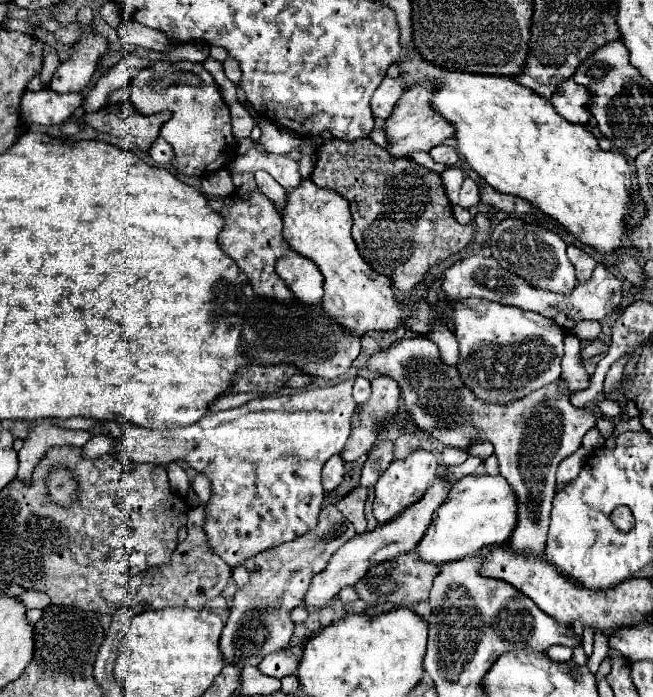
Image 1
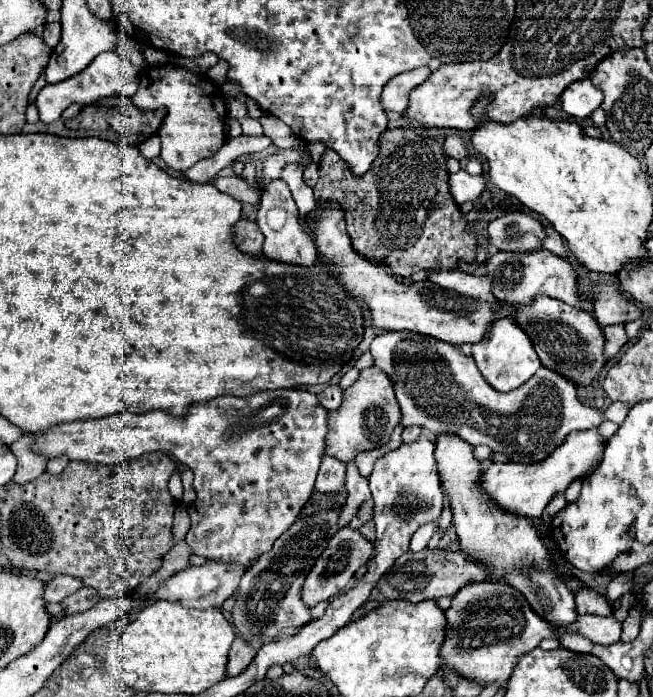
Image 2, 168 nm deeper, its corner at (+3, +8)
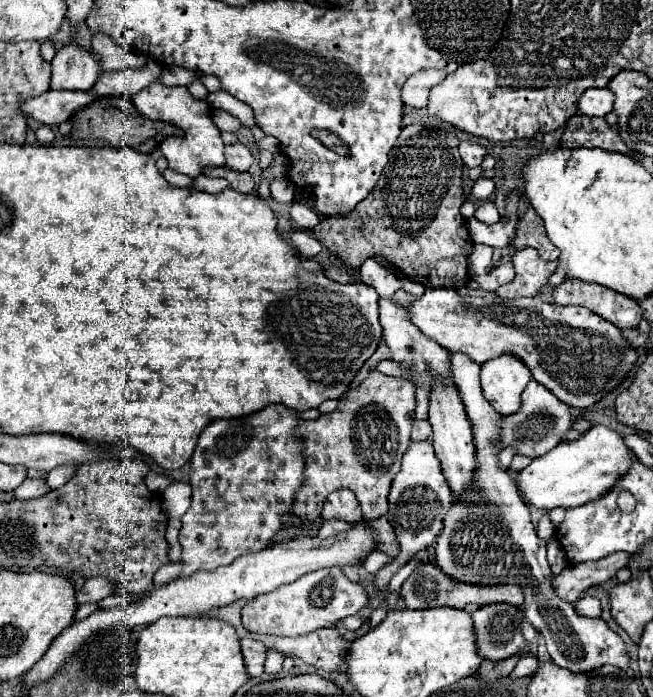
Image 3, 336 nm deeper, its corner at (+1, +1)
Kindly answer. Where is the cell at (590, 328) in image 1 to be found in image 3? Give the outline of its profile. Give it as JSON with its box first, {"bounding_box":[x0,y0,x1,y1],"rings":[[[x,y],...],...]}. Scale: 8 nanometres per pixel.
{"bounding_box":[407,288,637,408],"rings":[[[427,288],[419,300],[411,302],[407,314],[427,338],[451,354],[467,354],[477,364],[503,352],[517,354],[537,382],[577,408],[587,408],[615,390],[637,362],[637,352],[623,340],[621,330],[581,306],[547,304],[539,298],[505,302],[495,294],[461,296],[453,288]]]}

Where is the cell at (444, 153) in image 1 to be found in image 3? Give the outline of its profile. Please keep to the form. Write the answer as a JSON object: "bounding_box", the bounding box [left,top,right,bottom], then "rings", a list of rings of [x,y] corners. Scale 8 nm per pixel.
{"bounding_box":[459,142,487,168],"rings":[[[459,142],[459,154],[461,154],[461,160],[465,162],[465,166],[475,168],[483,162],[483,156],[487,154],[487,150],[473,142]]]}

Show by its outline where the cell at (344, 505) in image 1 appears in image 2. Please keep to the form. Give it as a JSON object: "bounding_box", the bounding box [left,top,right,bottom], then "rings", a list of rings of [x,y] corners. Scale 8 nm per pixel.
{"bounding_box":[349,499,373,529],"rings":[[[369,499],[367,503],[363,503],[363,507],[359,509],[359,513],[353,517],[353,521],[349,523],[351,529],[359,529],[361,525],[365,525],[369,519],[373,519],[373,499]]]}

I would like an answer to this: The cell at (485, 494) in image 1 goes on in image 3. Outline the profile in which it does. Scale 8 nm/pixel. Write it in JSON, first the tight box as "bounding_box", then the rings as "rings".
{"bounding_box":[515,426,631,512],"rings":[[[593,426],[579,440],[561,442],[549,454],[531,460],[527,468],[517,472],[515,486],[519,490],[519,496],[537,510],[549,512],[559,506],[581,506],[605,494],[613,486],[615,478],[629,468],[629,458],[631,450],[625,446],[623,438],[617,432],[607,426]]]}

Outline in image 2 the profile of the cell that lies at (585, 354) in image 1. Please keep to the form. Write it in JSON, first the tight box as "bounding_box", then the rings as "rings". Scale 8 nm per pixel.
{"bounding_box":[603,325,627,359],"rings":[[[611,325],[611,327],[603,327],[605,333],[605,355],[609,359],[617,357],[621,353],[621,349],[627,345],[627,333],[625,333],[625,325]]]}

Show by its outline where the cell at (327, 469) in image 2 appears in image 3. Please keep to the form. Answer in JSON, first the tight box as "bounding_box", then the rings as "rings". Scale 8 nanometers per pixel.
{"bounding_box":[323,488,363,522],"rings":[[[341,488],[341,490],[335,490],[329,494],[325,506],[323,506],[323,518],[329,520],[329,518],[345,518],[349,522],[361,522],[363,516],[361,516],[361,504],[357,500],[357,496],[347,490],[347,488]]]}

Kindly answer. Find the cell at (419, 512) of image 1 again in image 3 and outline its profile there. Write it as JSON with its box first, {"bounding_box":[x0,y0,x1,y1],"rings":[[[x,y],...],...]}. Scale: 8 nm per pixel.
{"bounding_box":[243,566,367,636],"rings":[[[327,566],[303,574],[297,582],[281,586],[265,596],[249,600],[243,608],[243,626],[259,634],[299,636],[319,628],[331,628],[339,618],[353,616],[367,604],[367,592],[355,582],[347,580],[341,566]]]}

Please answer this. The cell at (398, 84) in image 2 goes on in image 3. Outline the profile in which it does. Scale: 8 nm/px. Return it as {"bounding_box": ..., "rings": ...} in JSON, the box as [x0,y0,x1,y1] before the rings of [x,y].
{"bounding_box":[401,70,447,108],"rings":[[[421,70],[421,72],[413,74],[401,88],[403,104],[411,106],[411,108],[425,108],[429,90],[435,84],[443,82],[445,76],[447,76],[445,70]]]}

